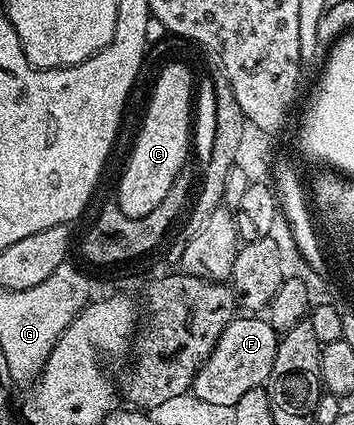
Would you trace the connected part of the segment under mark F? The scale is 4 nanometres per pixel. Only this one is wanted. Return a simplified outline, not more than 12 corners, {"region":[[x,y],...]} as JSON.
{"region":[[238,315],[192,393],[233,406],[270,380],[280,334]]}

